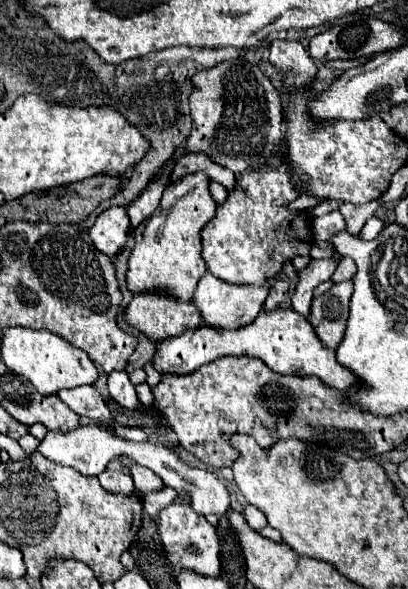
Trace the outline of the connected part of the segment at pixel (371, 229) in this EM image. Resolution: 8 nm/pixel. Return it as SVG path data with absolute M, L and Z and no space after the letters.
M370 217L366 223L364 223L364 227L362 227L362 231L360 231L360 239L364 239L364 241L372 241L374 237L378 237L380 235L380 231L384 229L384 223L378 219L378 217Z

